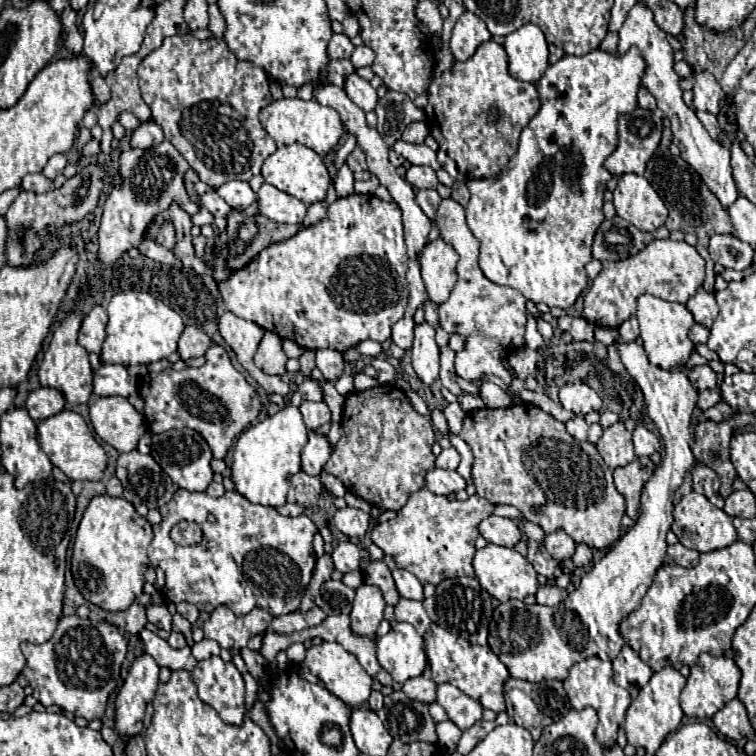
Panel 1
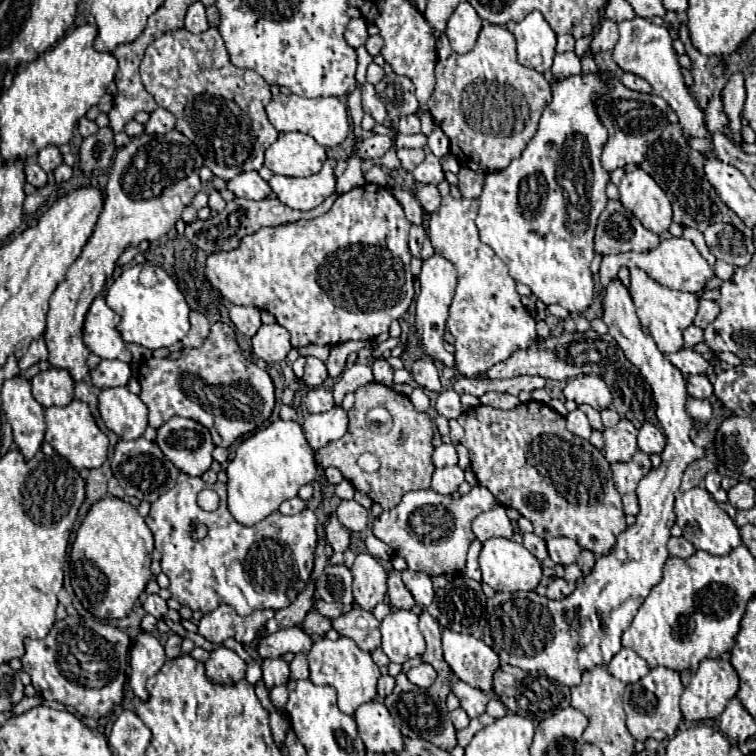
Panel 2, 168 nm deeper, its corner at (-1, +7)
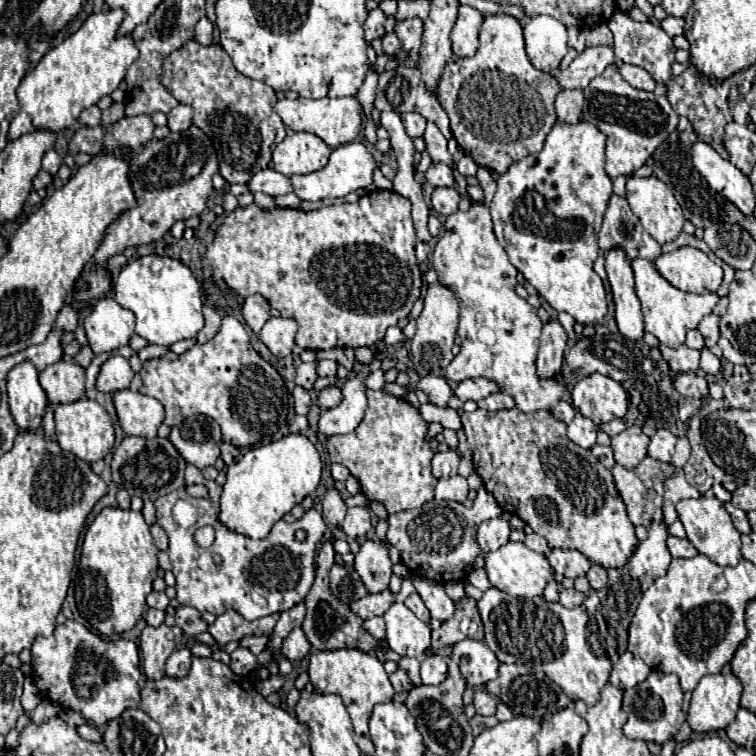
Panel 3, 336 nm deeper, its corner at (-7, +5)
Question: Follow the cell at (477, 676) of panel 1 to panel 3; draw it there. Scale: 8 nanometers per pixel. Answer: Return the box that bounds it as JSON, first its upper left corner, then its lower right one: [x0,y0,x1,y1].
[453,639,499,687]

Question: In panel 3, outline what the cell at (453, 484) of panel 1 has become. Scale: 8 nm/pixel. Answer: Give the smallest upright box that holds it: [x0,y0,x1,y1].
[435,475,469,503]

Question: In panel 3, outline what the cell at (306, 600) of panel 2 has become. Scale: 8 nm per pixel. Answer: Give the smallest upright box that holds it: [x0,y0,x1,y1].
[239,635,267,655]

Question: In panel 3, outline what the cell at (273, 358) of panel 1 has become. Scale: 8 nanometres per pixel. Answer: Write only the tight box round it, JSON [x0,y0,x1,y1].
[259,317,297,357]

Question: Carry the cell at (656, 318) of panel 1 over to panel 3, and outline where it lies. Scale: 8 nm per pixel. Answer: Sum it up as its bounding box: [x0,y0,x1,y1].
[631,257,719,347]

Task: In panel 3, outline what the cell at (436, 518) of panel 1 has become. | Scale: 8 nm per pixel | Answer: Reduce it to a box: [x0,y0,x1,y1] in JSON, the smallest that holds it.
[387,487,501,583]

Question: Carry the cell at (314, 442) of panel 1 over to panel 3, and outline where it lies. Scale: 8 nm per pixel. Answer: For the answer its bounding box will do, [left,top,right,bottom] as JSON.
[319,363,371,439]

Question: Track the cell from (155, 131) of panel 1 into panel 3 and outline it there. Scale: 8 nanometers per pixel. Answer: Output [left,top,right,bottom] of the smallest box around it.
[169,103,193,131]

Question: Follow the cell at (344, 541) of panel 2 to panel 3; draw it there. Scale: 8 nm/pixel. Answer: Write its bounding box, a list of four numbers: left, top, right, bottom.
[321,487,347,527]

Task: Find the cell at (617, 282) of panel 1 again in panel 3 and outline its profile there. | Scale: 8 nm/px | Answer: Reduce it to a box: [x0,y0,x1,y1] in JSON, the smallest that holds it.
[655,247,723,293]

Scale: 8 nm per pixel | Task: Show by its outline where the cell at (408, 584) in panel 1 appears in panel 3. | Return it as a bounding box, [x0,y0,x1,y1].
[413,577,455,621]

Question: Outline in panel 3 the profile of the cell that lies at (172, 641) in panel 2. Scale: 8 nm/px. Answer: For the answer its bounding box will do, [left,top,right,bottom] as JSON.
[163,647,191,679]

